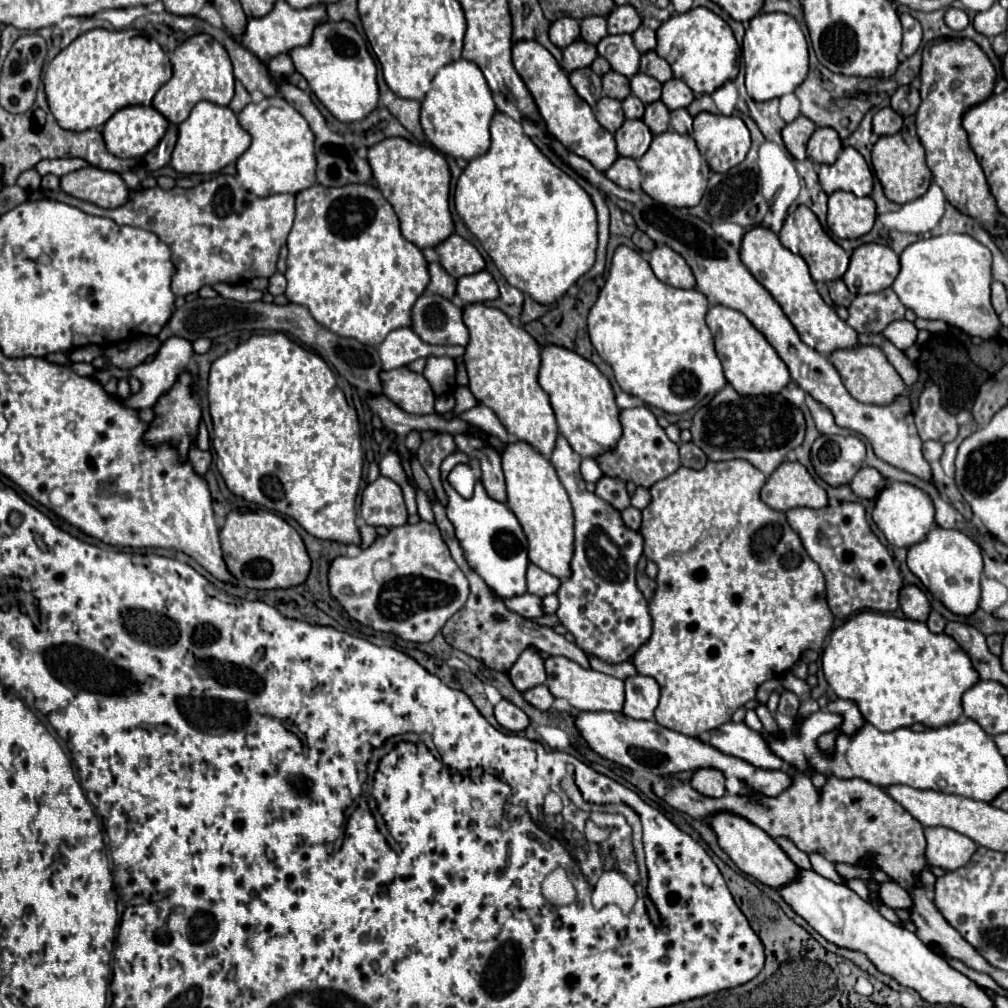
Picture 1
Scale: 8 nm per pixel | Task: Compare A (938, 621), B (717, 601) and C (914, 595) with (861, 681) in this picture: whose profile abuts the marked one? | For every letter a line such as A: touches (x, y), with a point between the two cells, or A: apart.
A: touches (932, 631)
B: touches (826, 640)
C: touches (913, 619)

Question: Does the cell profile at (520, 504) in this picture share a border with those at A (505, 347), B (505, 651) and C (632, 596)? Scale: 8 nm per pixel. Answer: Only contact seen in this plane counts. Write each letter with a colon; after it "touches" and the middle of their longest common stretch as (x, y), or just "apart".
A: touches (532, 447)
B: apart
C: touches (573, 515)

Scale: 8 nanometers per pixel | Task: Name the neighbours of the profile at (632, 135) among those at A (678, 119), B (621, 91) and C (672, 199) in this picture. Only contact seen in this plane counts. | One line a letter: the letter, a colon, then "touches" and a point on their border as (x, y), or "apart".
A: apart
B: apart
C: touches (647, 149)

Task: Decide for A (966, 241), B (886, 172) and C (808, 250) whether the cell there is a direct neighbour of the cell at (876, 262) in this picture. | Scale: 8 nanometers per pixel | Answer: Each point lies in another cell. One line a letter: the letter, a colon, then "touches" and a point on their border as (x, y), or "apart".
A: touches (898, 272)
B: apart
C: touches (847, 267)

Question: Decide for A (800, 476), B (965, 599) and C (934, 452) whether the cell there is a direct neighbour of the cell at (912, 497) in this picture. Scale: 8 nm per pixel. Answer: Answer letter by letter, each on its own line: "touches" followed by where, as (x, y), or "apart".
A: apart
B: touches (924, 538)
C: apart

